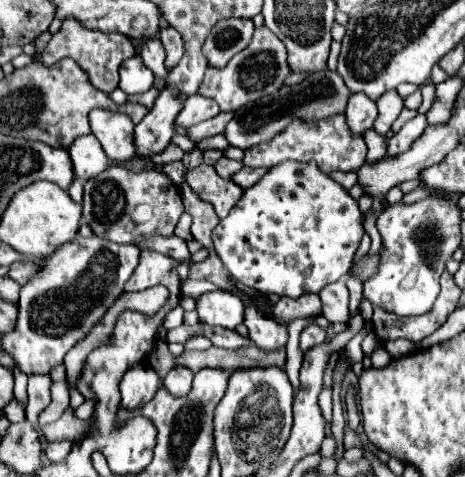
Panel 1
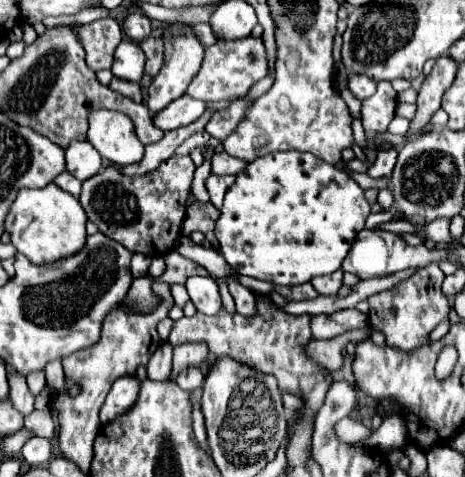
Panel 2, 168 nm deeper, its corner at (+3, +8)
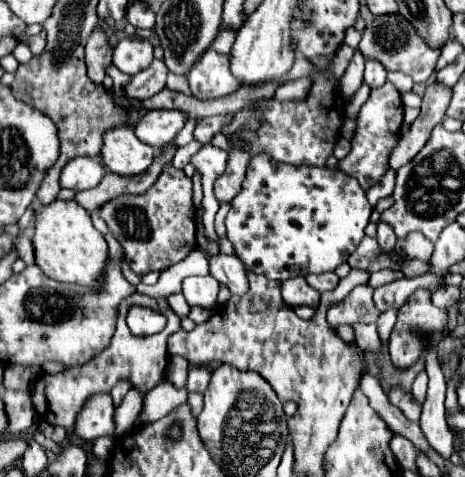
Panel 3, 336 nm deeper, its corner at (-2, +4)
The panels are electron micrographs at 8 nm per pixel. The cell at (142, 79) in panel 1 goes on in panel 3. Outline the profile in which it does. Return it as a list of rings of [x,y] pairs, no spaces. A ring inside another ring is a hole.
[[[124,38],[114,48],[114,66],[128,76],[146,70],[154,58],[152,44],[140,38]]]

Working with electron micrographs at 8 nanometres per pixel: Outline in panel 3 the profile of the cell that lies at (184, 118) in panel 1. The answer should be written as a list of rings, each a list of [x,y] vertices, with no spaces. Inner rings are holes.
[[[150,110],[136,122],[134,132],[144,144],[152,148],[162,148],[176,138],[186,120],[188,116],[180,110]]]

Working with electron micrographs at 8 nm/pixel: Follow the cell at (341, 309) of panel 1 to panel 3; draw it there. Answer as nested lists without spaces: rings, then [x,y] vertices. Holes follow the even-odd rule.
[[[324,272],[324,274],[312,274],[312,276],[306,276],[308,284],[318,290],[318,292],[330,292],[338,286],[338,276],[334,272]]]

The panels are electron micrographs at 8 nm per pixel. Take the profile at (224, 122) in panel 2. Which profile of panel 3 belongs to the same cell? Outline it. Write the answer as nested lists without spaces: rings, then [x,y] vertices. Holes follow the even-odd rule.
[[[230,114],[226,116],[208,116],[208,118],[202,118],[194,130],[194,138],[202,144],[210,144],[214,134],[222,132],[222,128],[230,124]]]

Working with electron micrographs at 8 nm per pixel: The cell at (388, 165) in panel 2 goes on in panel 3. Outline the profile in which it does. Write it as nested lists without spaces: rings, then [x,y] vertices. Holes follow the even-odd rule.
[[[390,168],[386,172],[386,176],[382,176],[382,180],[378,184],[374,184],[374,188],[368,190],[368,202],[374,206],[380,198],[390,196],[394,190],[394,184],[396,184],[396,172]]]

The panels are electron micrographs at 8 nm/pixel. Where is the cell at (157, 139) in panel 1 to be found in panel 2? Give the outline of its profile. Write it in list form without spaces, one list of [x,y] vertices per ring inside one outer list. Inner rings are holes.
[[[169,22],[169,24],[165,24],[161,38],[163,38],[163,46],[165,46],[165,58],[163,58],[161,72],[153,78],[153,84],[149,88],[149,110],[151,112],[159,112],[165,104],[169,104],[175,98],[185,94],[185,88],[187,88],[189,80],[193,80],[195,72],[201,68],[203,52],[205,52],[205,48],[199,42],[197,34],[193,32],[191,24]]]

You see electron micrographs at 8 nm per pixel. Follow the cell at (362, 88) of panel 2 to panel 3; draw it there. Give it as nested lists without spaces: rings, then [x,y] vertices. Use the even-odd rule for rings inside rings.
[[[366,60],[366,70],[364,70],[364,82],[370,88],[380,88],[386,82],[386,70],[382,68],[382,64],[374,62],[374,60]]]

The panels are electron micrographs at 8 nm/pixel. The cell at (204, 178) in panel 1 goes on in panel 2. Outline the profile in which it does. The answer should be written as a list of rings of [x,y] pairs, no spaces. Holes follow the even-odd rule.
[[[211,174],[207,178],[207,190],[209,190],[211,202],[215,204],[215,208],[221,208],[223,196],[233,182],[235,182],[235,176],[215,176],[215,174]]]

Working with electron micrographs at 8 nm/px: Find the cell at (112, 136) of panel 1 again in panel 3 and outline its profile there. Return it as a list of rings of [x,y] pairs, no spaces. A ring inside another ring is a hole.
[[[114,126],[104,132],[102,162],[104,166],[122,176],[142,174],[154,160],[154,148],[142,144],[134,136],[132,126]]]

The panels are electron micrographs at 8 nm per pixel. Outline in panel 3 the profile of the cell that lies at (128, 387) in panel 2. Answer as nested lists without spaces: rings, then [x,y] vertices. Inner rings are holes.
[[[98,394],[90,396],[90,400],[84,404],[82,412],[76,420],[76,434],[82,440],[96,440],[100,436],[116,434],[116,406],[112,402],[110,394]]]

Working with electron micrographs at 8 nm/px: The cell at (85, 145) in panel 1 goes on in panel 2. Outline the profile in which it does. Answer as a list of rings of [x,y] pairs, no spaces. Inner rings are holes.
[[[73,140],[73,144],[65,150],[65,164],[67,172],[73,174],[79,180],[89,180],[101,170],[101,156],[97,156],[97,150],[89,142]]]

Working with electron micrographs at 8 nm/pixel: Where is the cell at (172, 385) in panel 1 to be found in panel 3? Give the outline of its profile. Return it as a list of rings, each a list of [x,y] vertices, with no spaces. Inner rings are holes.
[[[194,366],[194,368],[190,368],[188,378],[186,378],[186,390],[202,394],[206,390],[206,386],[208,386],[212,370],[214,370],[214,366],[202,366],[202,368]]]

